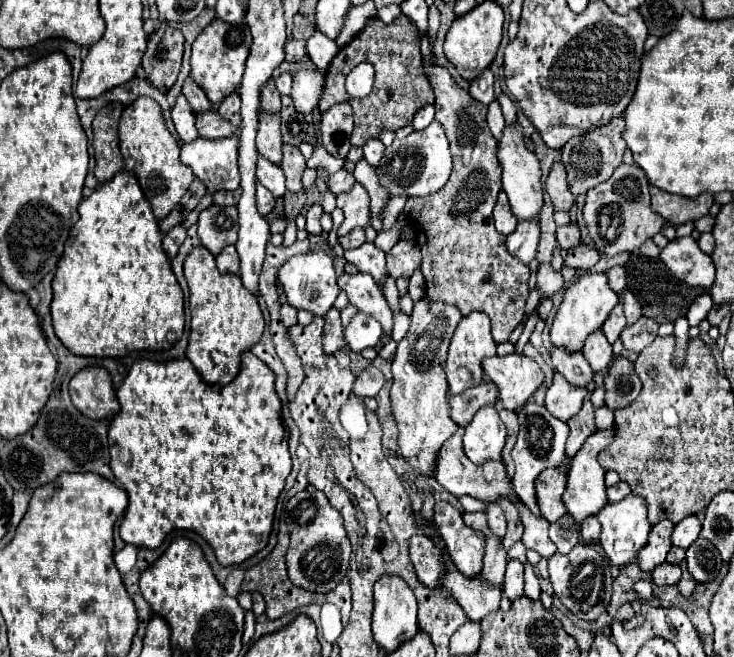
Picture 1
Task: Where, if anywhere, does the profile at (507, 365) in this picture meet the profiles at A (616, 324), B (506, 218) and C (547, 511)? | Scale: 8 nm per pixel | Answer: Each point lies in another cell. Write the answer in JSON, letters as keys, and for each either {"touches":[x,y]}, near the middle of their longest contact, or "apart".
{"A":"apart","B":"apart","C":"apart"}

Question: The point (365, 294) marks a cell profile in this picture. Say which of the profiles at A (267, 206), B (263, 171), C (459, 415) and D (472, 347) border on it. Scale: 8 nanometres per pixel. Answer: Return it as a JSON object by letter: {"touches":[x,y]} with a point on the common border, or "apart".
{"A":"apart","B":"apart","C":"apart","D":"apart"}

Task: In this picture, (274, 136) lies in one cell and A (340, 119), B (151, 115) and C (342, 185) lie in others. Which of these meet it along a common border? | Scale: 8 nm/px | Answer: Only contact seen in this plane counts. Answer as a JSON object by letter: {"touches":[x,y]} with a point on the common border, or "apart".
{"A":"apart","B":"apart","C":"apart"}

